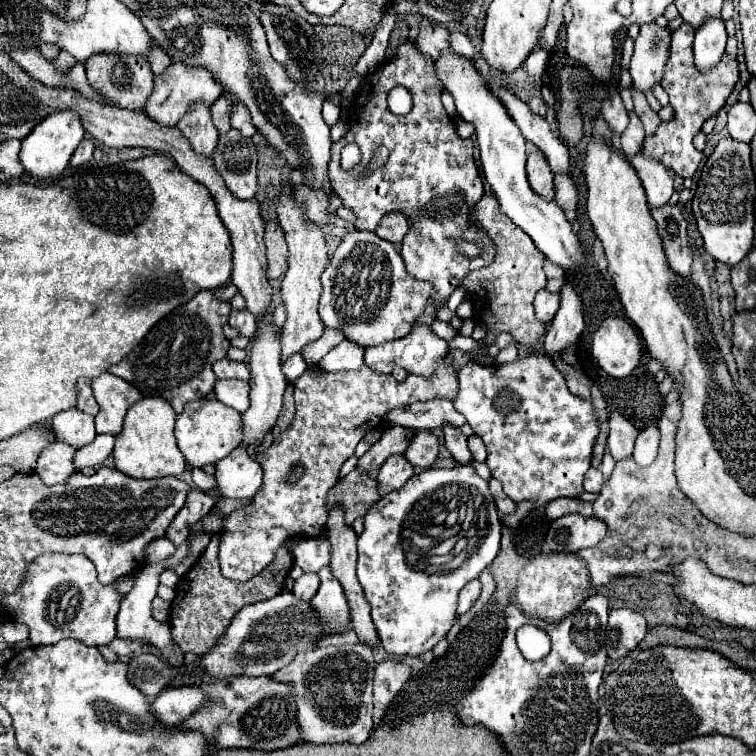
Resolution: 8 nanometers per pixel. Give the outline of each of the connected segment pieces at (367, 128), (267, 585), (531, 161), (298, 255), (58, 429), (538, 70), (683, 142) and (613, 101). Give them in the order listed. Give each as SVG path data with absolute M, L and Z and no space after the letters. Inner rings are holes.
M403 42L393 60L385 62L375 72L365 76L363 88L357 94L353 108L349 112L349 132L339 142L333 144L331 162L329 162L329 176L333 178L333 190L343 200L343 206L357 214L355 226L359 230L373 232L379 226L379 222L383 220L383 216L387 216L391 212L401 212L407 216L411 230L403 238L401 256L403 256L407 272L413 278L429 282L433 286L431 302L433 302L435 310L439 310L441 306L447 304L453 290L461 286L463 278L469 272L485 268L485 266L493 264L493 260L495 260L493 240L489 238L489 234L485 230L481 230L471 220L471 212L475 210L479 200L485 196L483 178L473 160L473 140L459 138L455 124L451 122L451 118L447 116L447 112L441 104L441 92L443 90L441 90L441 86L437 86L437 78L433 78L433 60L423 58L423 54L417 54L417 50L413 50L413 42ZM395 86L405 86L409 90L409 94L413 96L413 108L403 118L391 116L389 108L387 108L387 94ZM349 142L355 142L361 148L361 162L353 170L343 172L339 166L339 160L341 160L343 146ZM457 238L481 242L481 244L485 244L485 252L473 260L465 258L455 248Z
M213 534L207 550L199 556L195 566L175 586L177 596L171 604L169 626L173 630L173 640L177 642L181 652L195 652L195 654L211 652L217 646L219 636L225 634L225 630L229 628L235 614L247 604L263 602L263 600L269 600L269 598L281 594L285 580L291 572L293 558L285 548L281 548L281 550L277 550L275 560L269 564L269 568L265 568L257 578L243 582L243 584L229 582L219 572L219 560L217 560L219 544L221 544L219 534Z
M527 142L527 178L535 194L543 200L553 200L553 174L541 150L531 142Z
M287 184L283 190L283 202L277 208L279 224L285 230L285 240L289 246L289 268L281 280L281 302L285 304L287 320L281 332L281 362L289 360L295 352L301 352L307 344L319 340L323 334L323 322L317 312L321 298L321 274L329 262L329 248L319 226L305 218L303 208L299 208L291 196L293 186Z
M77 408L57 414L57 418L53 418L51 424L57 434L57 440L65 442L77 450L91 444L97 436L93 416L81 414L81 410L77 410Z
M535 48L529 54L529 58L525 60L525 72L529 72L529 78L533 78L539 86L543 86L543 72L545 72L547 56L549 56L549 52Z
M683 22L671 34L671 56L665 66L665 76L661 80L661 86L669 94L669 104L675 114L669 122L661 122L657 132L647 136L643 142L645 158L661 162L673 174L683 178L691 178L703 158L703 154L693 146L693 136L701 130L705 120L709 120L719 112L719 108L725 104L727 96L731 94L739 78L737 60L729 54L723 54L723 60L719 60L717 66L701 74L701 70L693 62L693 36L695 36L695 28L687 22Z
M615 92L615 94L611 94L607 100L603 100L603 110L601 110L601 114L603 114L603 118L607 120L607 124L611 126L613 132L619 132L619 134L621 134L621 132L625 130L625 126L629 124L627 110L625 110L625 106L623 106L623 102L621 102L619 92Z

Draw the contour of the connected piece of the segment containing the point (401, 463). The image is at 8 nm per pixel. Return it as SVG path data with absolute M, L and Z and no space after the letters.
M393 456L385 462L385 466L381 466L379 476L377 476L377 486L381 488L381 494L389 494L393 490L399 490L411 476L413 476L413 468L409 466L409 462L405 462L405 456Z

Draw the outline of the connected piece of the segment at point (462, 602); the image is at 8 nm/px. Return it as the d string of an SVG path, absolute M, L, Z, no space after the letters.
M475 578L473 582L469 582L469 584L461 590L457 612L459 612L459 614L465 614L465 612L467 612L467 610L477 602L479 592L481 592L481 582L479 582L479 578Z

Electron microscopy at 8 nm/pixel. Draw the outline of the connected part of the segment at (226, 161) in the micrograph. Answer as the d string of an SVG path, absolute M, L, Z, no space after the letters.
M237 130L219 138L215 168L235 198L253 200L257 196L257 150L255 144L249 138L243 138Z

